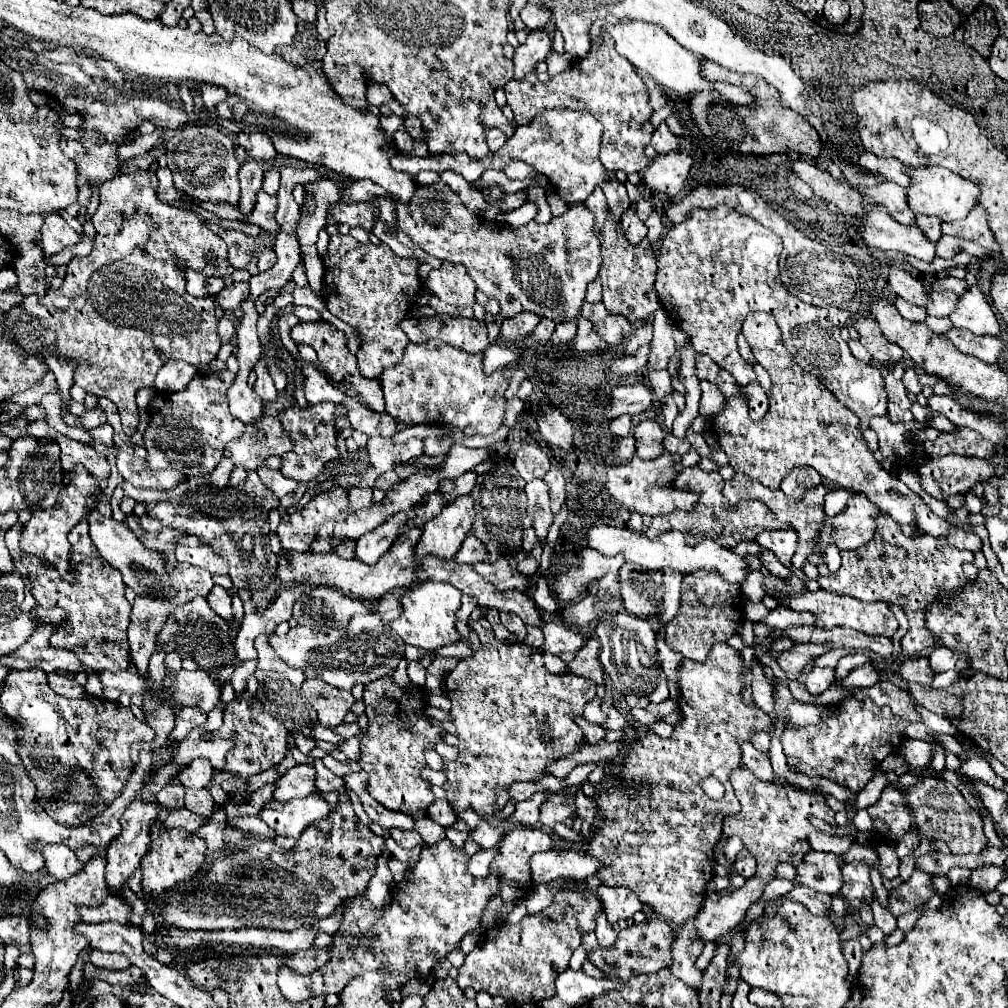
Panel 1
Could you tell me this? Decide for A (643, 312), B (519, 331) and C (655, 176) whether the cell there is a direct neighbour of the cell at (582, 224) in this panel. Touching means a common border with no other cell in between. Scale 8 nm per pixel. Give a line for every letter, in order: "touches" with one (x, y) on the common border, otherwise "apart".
A: touches (599, 233)
B: touches (521, 312)
C: apart

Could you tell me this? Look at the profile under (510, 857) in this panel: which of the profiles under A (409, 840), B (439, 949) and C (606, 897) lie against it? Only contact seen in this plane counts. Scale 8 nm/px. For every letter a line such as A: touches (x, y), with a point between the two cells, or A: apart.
A: apart
B: touches (498, 879)
C: apart

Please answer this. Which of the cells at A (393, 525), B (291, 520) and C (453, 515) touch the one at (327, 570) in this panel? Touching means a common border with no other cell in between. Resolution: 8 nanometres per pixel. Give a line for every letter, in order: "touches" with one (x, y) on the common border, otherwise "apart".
A: touches (380, 557)
B: touches (297, 550)
C: touches (415, 545)

